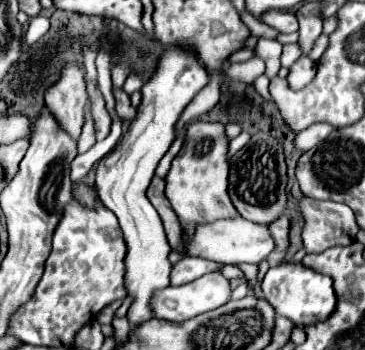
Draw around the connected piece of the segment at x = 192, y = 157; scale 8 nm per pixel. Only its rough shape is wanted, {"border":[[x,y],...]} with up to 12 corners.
{"border":[[222,123],[188,125],[166,175],[186,235],[240,217]]}

